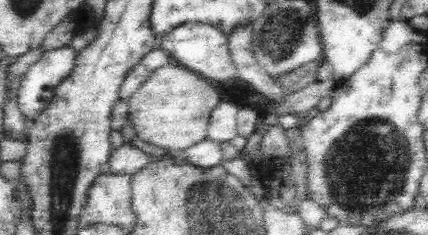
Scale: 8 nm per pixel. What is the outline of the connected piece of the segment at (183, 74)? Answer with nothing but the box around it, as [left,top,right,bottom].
[128,66,223,153]

